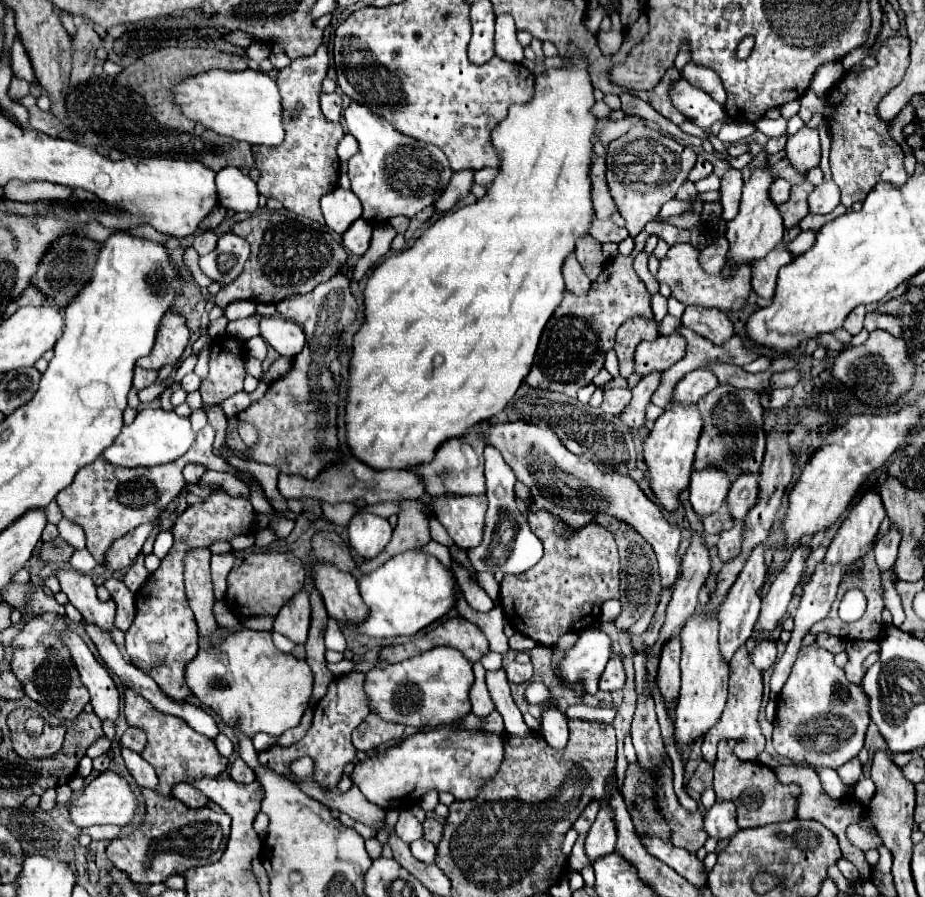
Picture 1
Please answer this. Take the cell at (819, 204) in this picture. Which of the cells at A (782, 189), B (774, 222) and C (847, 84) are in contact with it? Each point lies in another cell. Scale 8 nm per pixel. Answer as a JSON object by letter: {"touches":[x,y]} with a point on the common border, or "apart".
{"A":"apart","B":"apart","C":{"touches":[838,188]}}

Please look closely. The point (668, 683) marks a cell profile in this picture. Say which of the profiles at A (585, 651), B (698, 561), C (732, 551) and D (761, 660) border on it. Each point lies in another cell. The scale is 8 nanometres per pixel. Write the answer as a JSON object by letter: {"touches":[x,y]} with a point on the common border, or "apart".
{"A":"apart","B":{"touches":[665,642]},"C":"apart","D":"apart"}

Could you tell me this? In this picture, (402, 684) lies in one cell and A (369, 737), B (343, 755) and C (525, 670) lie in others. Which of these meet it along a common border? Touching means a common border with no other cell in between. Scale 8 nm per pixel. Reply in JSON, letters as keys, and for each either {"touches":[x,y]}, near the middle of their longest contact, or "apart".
{"A":{"touches":[387,719]},"B":{"touches":[366,692]},"C":"apart"}

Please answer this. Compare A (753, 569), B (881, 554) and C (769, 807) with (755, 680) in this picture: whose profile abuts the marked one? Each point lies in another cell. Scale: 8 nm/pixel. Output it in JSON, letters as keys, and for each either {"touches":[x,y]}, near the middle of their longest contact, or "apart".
{"A":{"touches":[736,650]},"B":"apart","C":{"touches":[741,758]}}

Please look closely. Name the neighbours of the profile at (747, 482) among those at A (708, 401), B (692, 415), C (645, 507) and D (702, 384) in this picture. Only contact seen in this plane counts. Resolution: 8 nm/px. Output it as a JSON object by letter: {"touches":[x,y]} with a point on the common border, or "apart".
{"A":{"touches":[744,473]},"B":"apart","C":"apart","D":"apart"}

